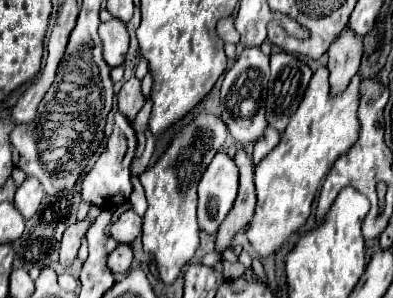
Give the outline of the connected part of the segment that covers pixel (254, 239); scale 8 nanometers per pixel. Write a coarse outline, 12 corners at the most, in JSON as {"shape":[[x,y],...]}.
{"shape":[[326,67],[256,165],[246,237],[262,257],[306,223],[358,139],[362,75],[330,95]]}

